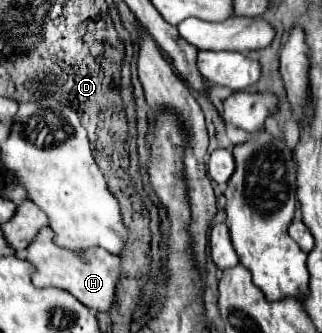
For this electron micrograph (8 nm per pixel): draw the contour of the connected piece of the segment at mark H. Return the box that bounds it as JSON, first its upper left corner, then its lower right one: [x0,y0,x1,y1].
[26,227,120,311]

